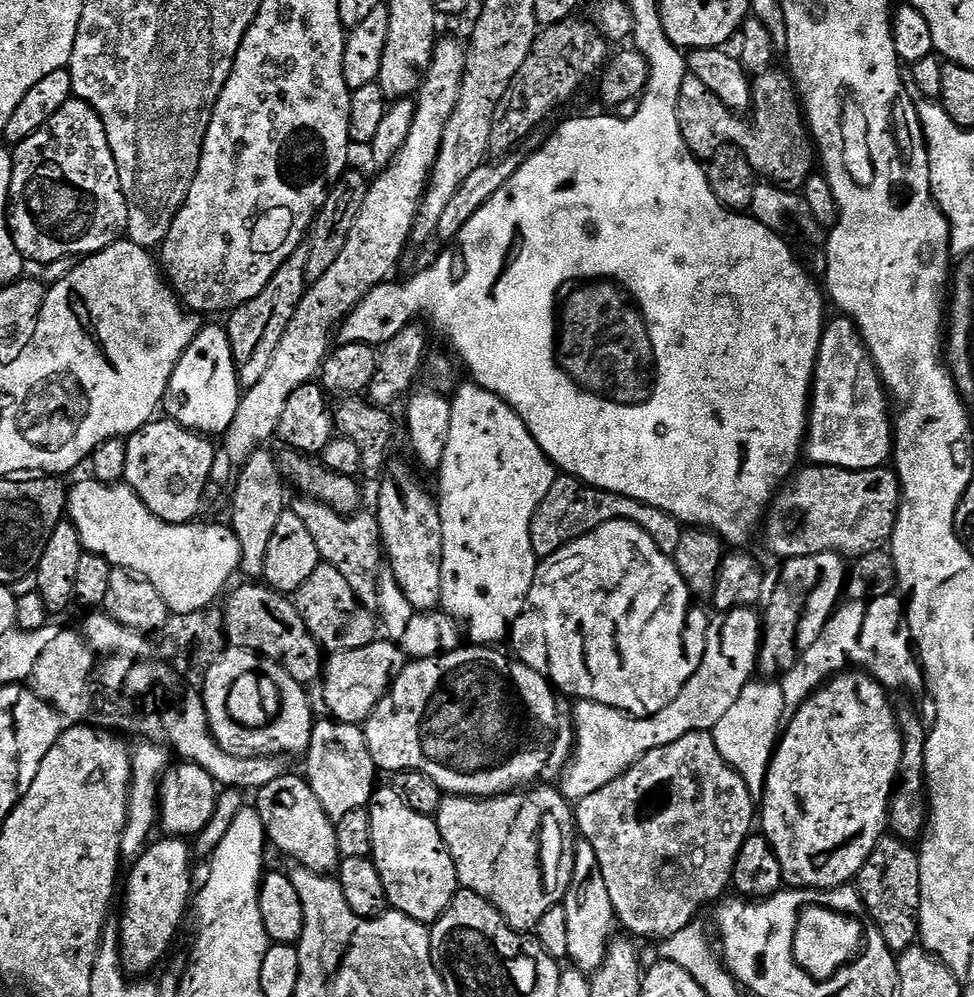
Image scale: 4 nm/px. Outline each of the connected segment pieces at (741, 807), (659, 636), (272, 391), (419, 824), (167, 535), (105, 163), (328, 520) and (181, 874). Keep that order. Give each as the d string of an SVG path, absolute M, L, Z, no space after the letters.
M691 732L686 734L686 738L678 738L678 742L670 742L670 746L650 750L650 754L646 754L618 778L614 778L614 782L602 786L602 790L594 790L594 794L586 794L586 798L577 800L574 804L575 827L579 835L588 840L590 846L594 846L594 854L598 854L598 866L602 866L602 878L606 878L606 890L610 890L610 902L614 902L619 927L633 937L645 936L653 942L659 942L678 934L678 930L682 930L699 917L696 915L699 914L703 904L716 899L719 901L725 895L723 892L729 891L735 860L738 858L739 851L742 850L744 840L753 831L757 816L757 801L750 794L746 782L742 782L740 775L724 761L722 754L718 754L718 746L714 746L711 732Z
M608 518L595 525L591 530L585 531L583 536L577 536L575 540L567 541L564 547L549 551L548 555L537 563L528 601L524 603L522 614L512 623L510 629L510 641L512 640L513 648L511 651L514 653L515 659L538 670L538 674L547 678L549 684L563 693L565 697L576 696L577 701L598 702L602 706L610 706L620 712L627 712L630 716L653 716L658 714L658 710L664 710L666 706L670 706L670 702L674 702L674 698L678 698L682 686L686 686L686 682L690 682L690 678L694 678L694 670L698 670L698 666L702 662L702 654L706 654L706 634L710 616L702 609L695 608L692 603L694 603L692 591L682 578L675 559L662 554L662 550L658 550L654 538L650 538L646 529L639 528L633 520Z
M437 39L432 65L415 97L416 113L414 126L410 126L410 138L406 138L406 146L402 146L398 158L386 165L377 180L369 183L358 222L354 222L354 230L350 230L350 238L346 238L346 246L342 254L338 254L334 266L305 288L304 296L298 300L298 310L294 310L294 318L290 318L290 326L286 326L286 334L282 342L278 342L278 350L274 350L266 375L259 380L258 386L247 389L241 400L239 397L230 426L222 436L224 445L221 443L216 453L212 479L217 485L227 485L248 461L250 454L265 447L269 443L267 440L276 436L278 422L282 422L282 410L286 410L290 394L294 394L298 386L313 383L323 369L330 351L328 339L331 336L333 339L345 316L358 306L358 302L362 302L366 294L370 294L370 290L391 277L388 275L403 258L404 247L409 246L412 239L412 228L416 225L420 202L429 183L429 173L442 146L442 132L458 106L467 57L468 50L463 43Z
M390 786L377 787L367 810L372 835L370 859L378 866L378 874L382 874L389 905L425 926L431 925L447 910L458 891L456 867L435 819L410 810Z
M87 478L81 484L71 485L66 516L78 530L80 545L85 553L106 558L113 568L124 568L141 580L149 580L154 590L162 594L169 613L180 618L205 611L209 607L207 604L214 603L216 595L229 587L228 579L240 572L238 538L227 523L167 524L155 516L146 502L142 502L142 498L138 498L138 494L134 494L134 490L123 482L103 484L102 481Z
M75 98L68 100L66 106L62 106L62 110L58 110L58 114L54 114L54 118L50 118L50 122L46 122L46 126L42 126L42 130L30 134L30 138L26 138L22 143L15 145L12 152L12 181L10 182L8 199L10 201L8 206L8 229L12 232L14 246L25 261L31 263L33 260L36 264L52 264L55 260L66 259L67 256L76 256L72 258L93 256L95 252L100 252L104 248L110 247L111 244L115 244L127 233L128 199L124 196L122 182L118 178L118 166L114 162L114 154L110 150L110 142L106 138L104 123L90 104Z
M296 498L300 500L291 501L290 511L298 514L298 518L302 518L302 522L310 529L310 534L314 537L314 546L318 546L318 554L323 563L334 566L334 570L338 570L338 574L342 574L342 578L346 578L346 582L350 585L350 590L354 590L354 594L358 598L361 609L376 610L380 606L380 577L383 565L386 560L384 551L384 542L380 539L380 527L376 521L375 515L371 511L361 510L351 514L345 514L331 508L329 504L322 503L321 500L311 498Z
M163 838L149 843L148 847L135 857L132 873L128 876L128 885L123 885L124 913L120 916L118 931L120 934L120 965L132 978L144 978L148 971L167 954L180 932L180 923L184 915L189 915L190 901L194 896L194 884L192 888L192 856L183 839Z

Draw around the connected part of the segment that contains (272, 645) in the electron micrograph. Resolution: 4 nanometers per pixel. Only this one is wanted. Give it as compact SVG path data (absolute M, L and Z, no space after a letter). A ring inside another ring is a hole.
M244 583L248 584L241 588L233 587L227 593L228 601L222 611L223 632L227 643L272 660L298 684L315 685L322 671L322 652L306 622L302 622L302 614L298 614L295 603L285 593L275 592L263 583Z

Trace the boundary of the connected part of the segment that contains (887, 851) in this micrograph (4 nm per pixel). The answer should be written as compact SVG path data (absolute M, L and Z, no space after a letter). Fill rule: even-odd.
M891 834L880 837L854 881L868 917L876 923L886 946L897 954L917 943L920 935L920 854L909 841Z

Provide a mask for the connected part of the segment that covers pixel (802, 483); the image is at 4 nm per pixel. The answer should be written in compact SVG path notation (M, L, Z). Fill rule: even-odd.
M825 464L801 467L790 482L776 493L762 525L762 536L768 548L781 561L802 558L810 554L838 552L845 558L857 558L883 549L891 541L900 509L900 477L891 467L870 470L846 470Z

